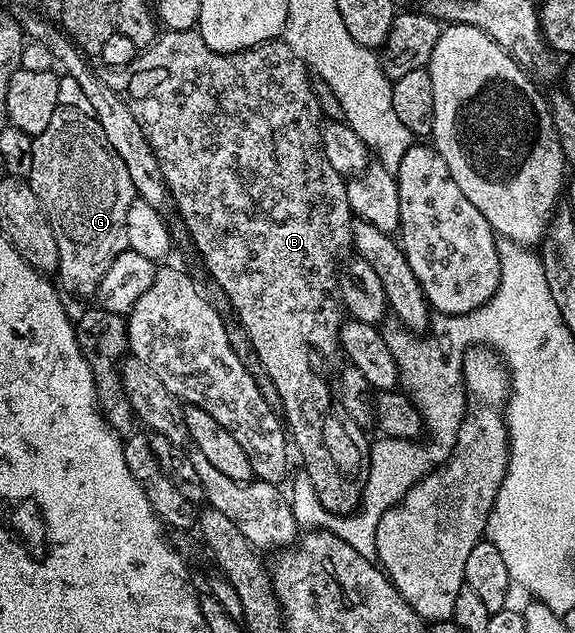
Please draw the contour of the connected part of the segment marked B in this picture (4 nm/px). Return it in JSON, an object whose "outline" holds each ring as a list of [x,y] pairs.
{"outline":[[[169,30],[163,31],[155,40],[151,48],[145,49],[135,60],[128,66],[123,68],[111,68],[105,73],[108,86],[112,86],[112,90],[116,90],[116,94],[123,102],[128,106],[128,110],[132,110],[132,114],[136,118],[136,122],[140,122],[140,126],[144,130],[144,134],[148,138],[148,142],[152,146],[152,150],[156,154],[156,158],[160,162],[160,170],[164,174],[164,182],[168,186],[170,191],[170,199],[173,207],[178,207],[178,212],[182,215],[182,220],[186,223],[186,228],[190,231],[190,236],[194,239],[194,248],[202,255],[202,260],[206,263],[206,268],[210,271],[210,276],[216,283],[222,287],[224,295],[230,299],[230,304],[234,307],[234,312],[238,315],[238,320],[242,323],[241,331],[244,333],[247,340],[250,342],[250,351],[253,359],[259,360],[262,363],[262,368],[266,371],[265,379],[268,383],[274,387],[276,394],[278,395],[278,404],[280,405],[281,415],[284,417],[285,427],[288,429],[289,439],[298,447],[298,456],[302,459],[302,464],[306,467],[306,476],[310,479],[310,484],[314,487],[314,492],[318,495],[318,500],[327,509],[325,510],[330,514],[350,514],[355,511],[362,503],[362,488],[366,484],[366,469],[368,467],[368,461],[370,458],[370,444],[368,439],[366,440],[366,432],[360,425],[356,425],[351,422],[347,422],[344,419],[342,412],[337,404],[334,403],[334,394],[332,391],[332,373],[335,371],[338,356],[340,360],[340,345],[338,343],[338,329],[342,327],[344,323],[344,312],[340,307],[339,297],[336,295],[336,289],[338,287],[338,276],[336,275],[336,269],[339,267],[340,259],[338,255],[341,254],[345,248],[349,249],[352,244],[352,213],[349,206],[348,194],[346,193],[347,181],[336,170],[332,170],[331,164],[328,162],[328,158],[324,158],[324,146],[322,145],[322,126],[324,123],[324,113],[322,106],[319,104],[319,93],[314,88],[315,81],[312,79],[311,73],[308,71],[308,66],[303,62],[296,54],[292,54],[292,50],[287,46],[285,40],[279,38],[277,40],[270,40],[267,44],[258,44],[255,48],[245,48],[243,52],[217,52],[212,50],[208,46],[208,42],[204,42],[204,38],[197,30],[191,30],[189,32],[172,32]]]}

